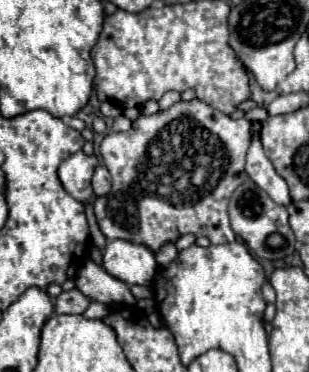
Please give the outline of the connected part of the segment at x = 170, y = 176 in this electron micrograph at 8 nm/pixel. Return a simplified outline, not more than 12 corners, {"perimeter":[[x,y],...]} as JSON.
{"perimeter":[[178,100],[100,144],[108,240],[234,242],[250,122]]}

